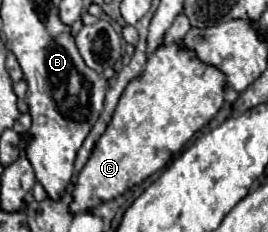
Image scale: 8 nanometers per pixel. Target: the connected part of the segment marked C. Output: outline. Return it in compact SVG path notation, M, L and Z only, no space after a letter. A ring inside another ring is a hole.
M180 42L162 46L150 54L144 72L122 92L106 132L80 170L72 192L70 214L86 214L162 170L216 116L224 104L224 90L224 74L200 62Z

